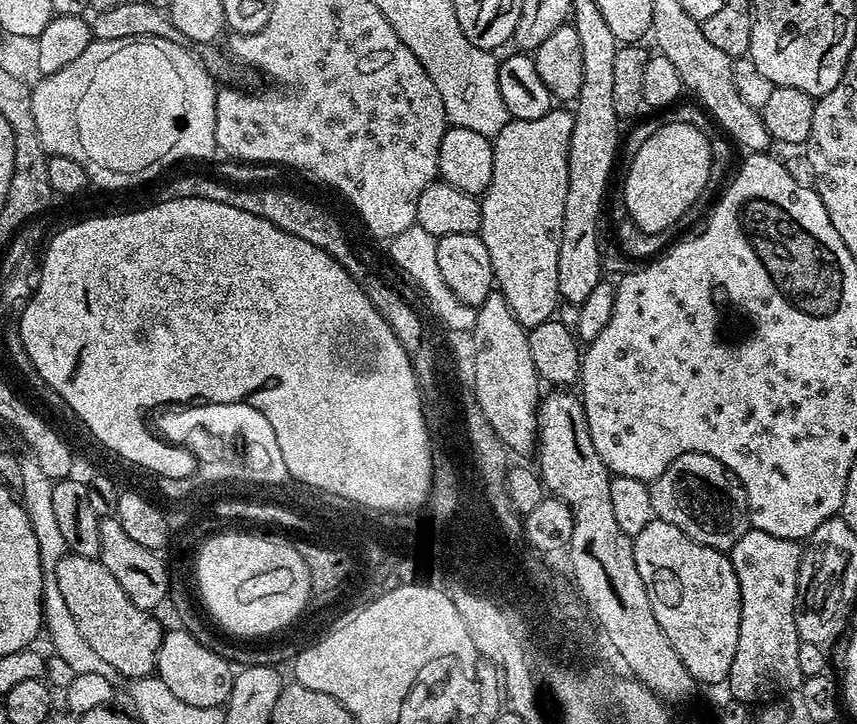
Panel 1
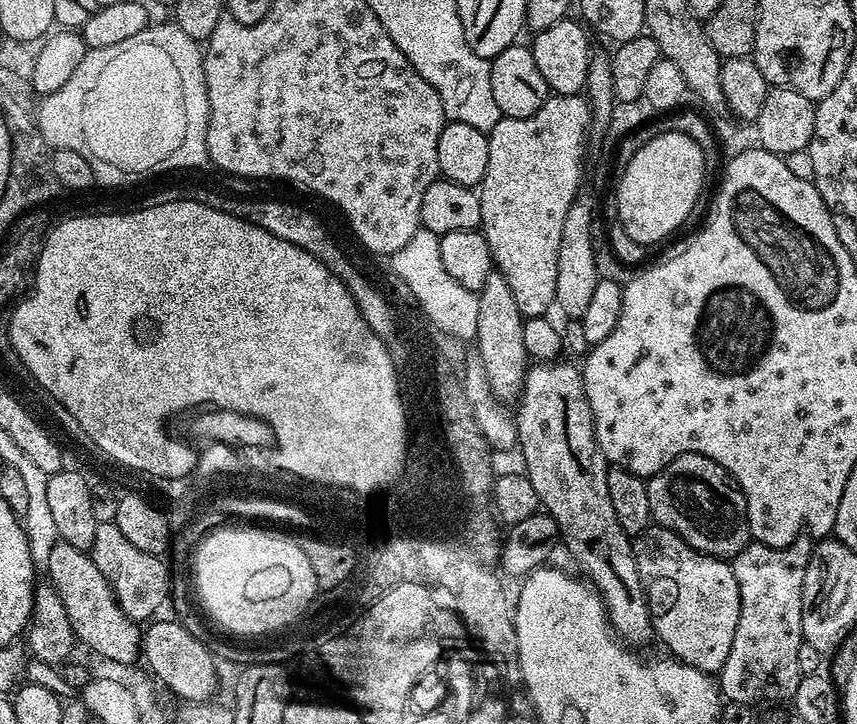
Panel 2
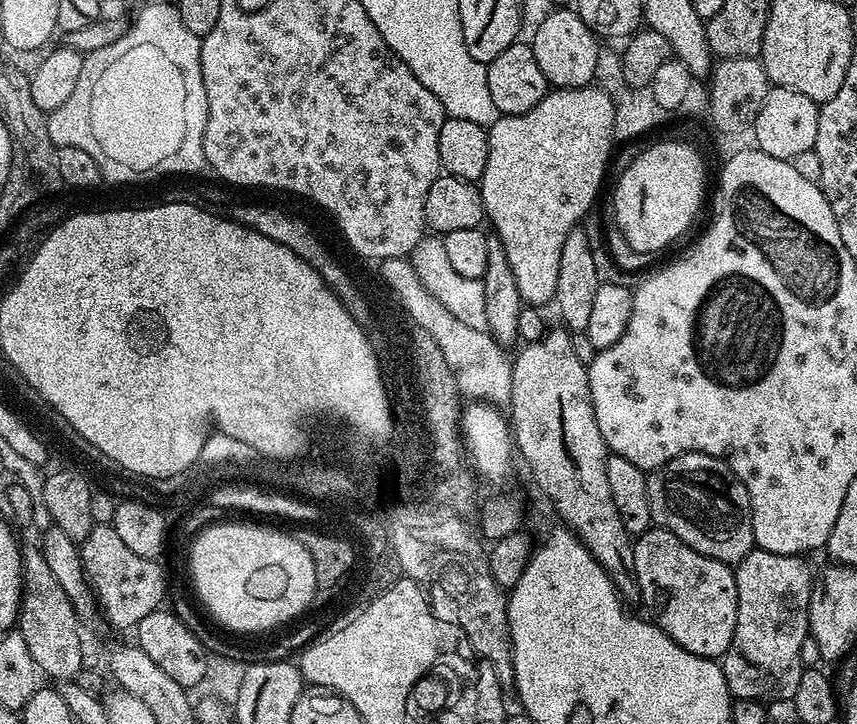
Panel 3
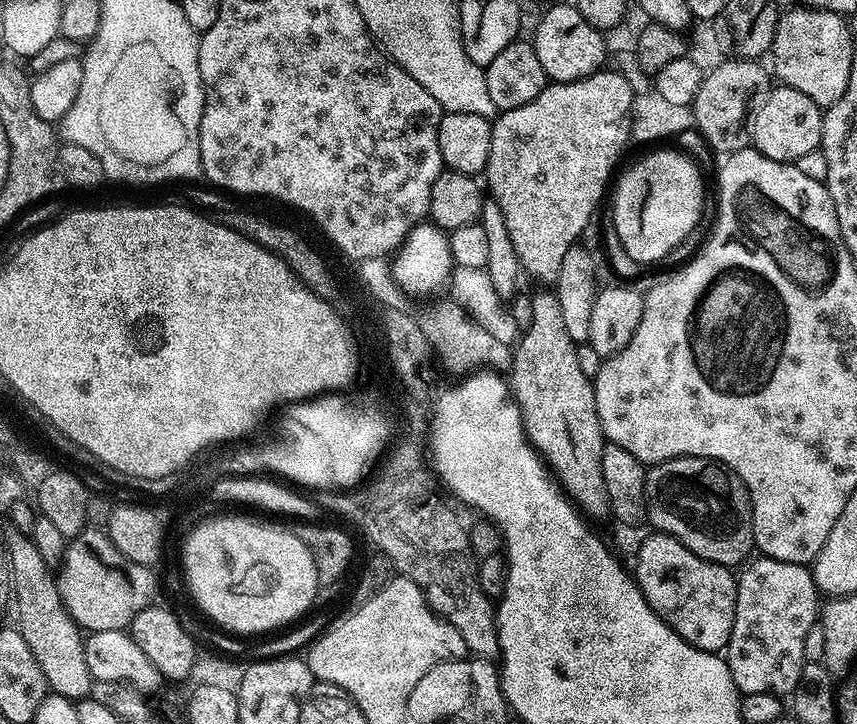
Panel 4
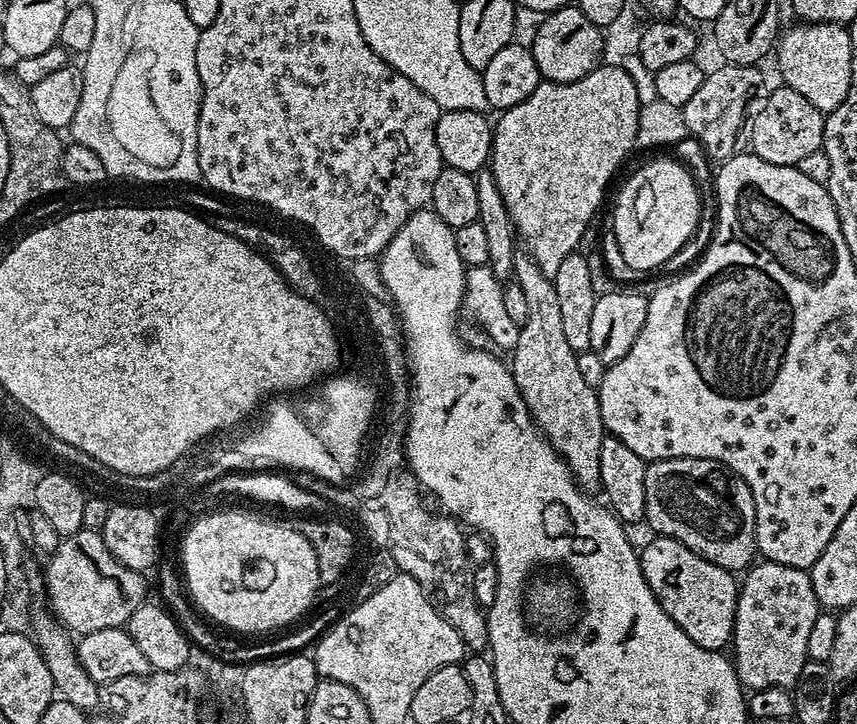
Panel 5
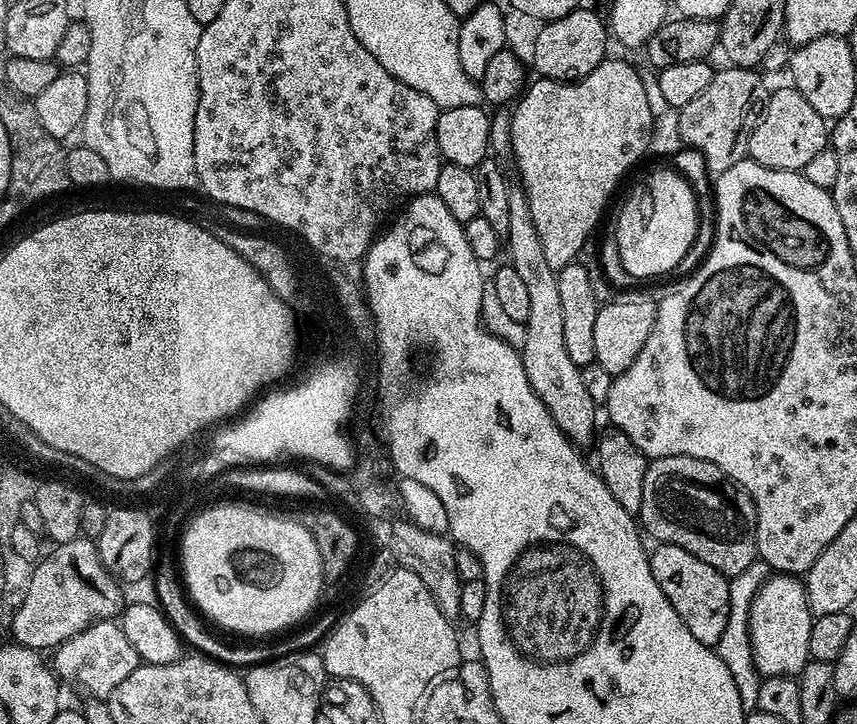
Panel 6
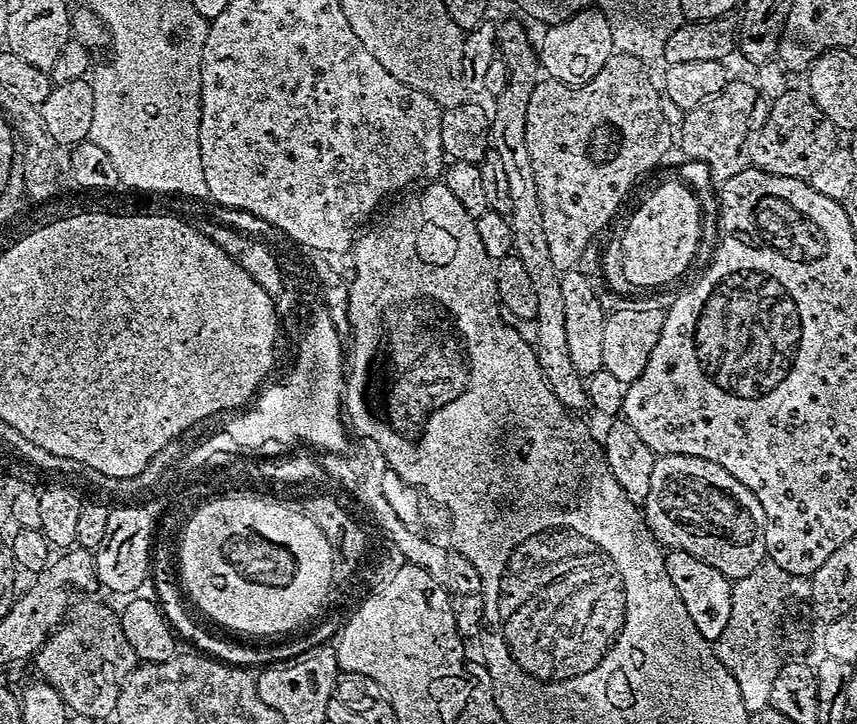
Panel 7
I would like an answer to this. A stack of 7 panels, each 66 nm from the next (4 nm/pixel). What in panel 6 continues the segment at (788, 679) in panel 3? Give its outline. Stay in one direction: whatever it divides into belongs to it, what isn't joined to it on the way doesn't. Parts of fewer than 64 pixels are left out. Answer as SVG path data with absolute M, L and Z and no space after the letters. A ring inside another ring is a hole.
M772 574L756 591L748 611L748 637L752 647L754 666L761 677L795 677L810 659L810 630L813 622L812 608L808 605L808 590L805 581L796 574Z

